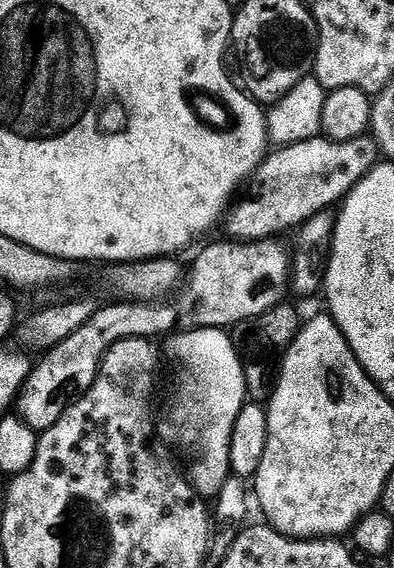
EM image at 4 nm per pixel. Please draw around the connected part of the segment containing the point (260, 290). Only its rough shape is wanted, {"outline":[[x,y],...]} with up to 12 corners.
{"outline":[[222,240],[171,300],[104,305],[37,362],[53,428],[126,338],[234,328],[284,301],[275,240]]}

